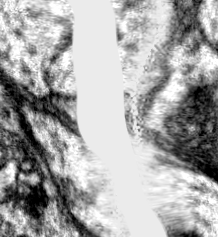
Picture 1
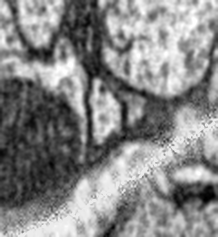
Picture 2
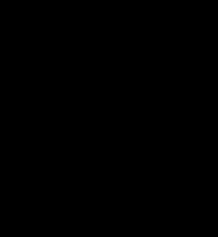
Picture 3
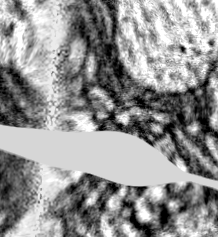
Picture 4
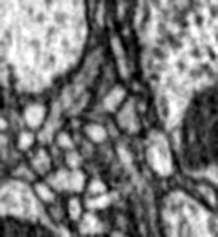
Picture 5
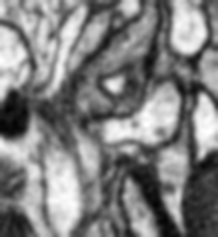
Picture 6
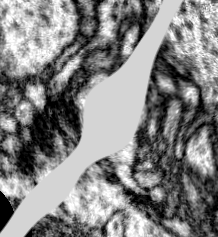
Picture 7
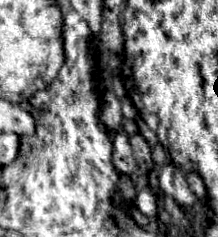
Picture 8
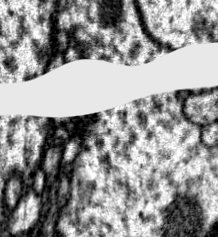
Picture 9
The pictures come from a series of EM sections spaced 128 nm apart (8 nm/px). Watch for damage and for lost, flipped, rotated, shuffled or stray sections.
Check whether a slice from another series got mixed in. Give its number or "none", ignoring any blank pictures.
6

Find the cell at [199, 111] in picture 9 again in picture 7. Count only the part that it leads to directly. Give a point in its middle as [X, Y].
[36, 93]

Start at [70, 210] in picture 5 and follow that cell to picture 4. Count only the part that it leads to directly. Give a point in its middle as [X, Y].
[147, 202]

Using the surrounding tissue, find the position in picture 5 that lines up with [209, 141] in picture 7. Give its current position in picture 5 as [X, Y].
[174, 158]

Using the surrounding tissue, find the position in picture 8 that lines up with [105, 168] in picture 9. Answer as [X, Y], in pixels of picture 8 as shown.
[96, 172]

